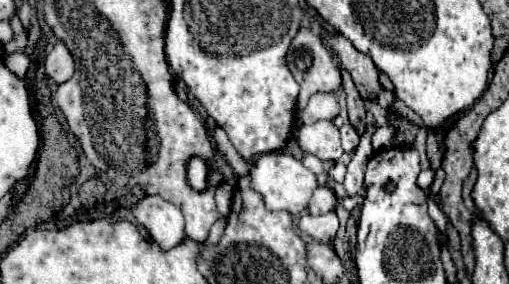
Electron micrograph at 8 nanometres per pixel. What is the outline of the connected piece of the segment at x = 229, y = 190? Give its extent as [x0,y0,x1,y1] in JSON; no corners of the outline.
[216,183,234,217]

